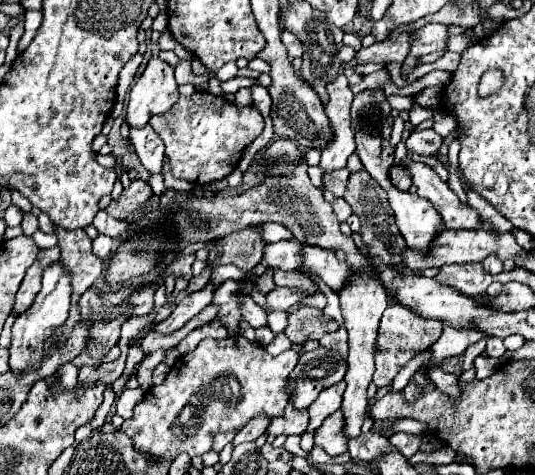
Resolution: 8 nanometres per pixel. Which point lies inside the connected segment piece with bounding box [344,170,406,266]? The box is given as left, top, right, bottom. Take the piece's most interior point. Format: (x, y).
(363, 193)

